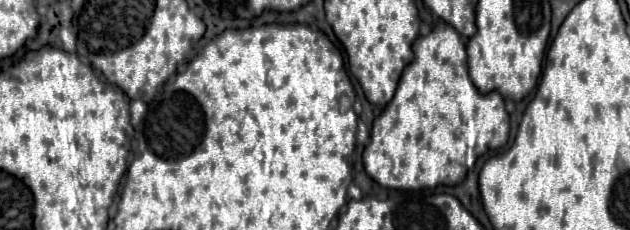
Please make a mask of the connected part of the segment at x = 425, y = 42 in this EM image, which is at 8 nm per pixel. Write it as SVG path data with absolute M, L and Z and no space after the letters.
M440 22L428 36L416 38L412 44L414 60L406 66L392 102L374 120L370 144L364 150L364 168L384 188L424 190L436 186L456 186L474 168L476 160L508 142L510 122L504 100L498 92L480 94L472 84L466 68L466 44L458 32Z

